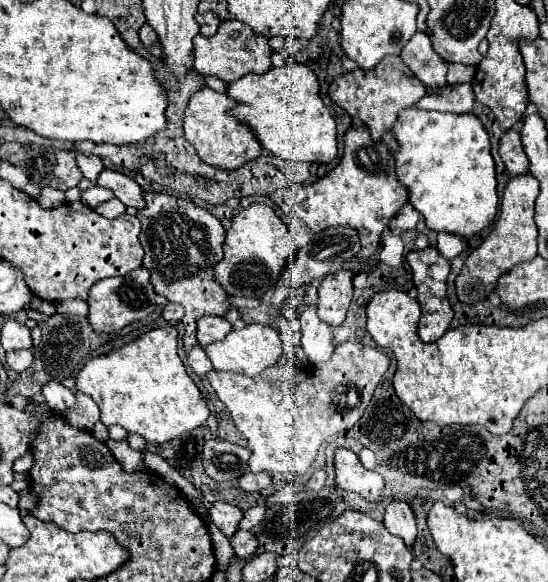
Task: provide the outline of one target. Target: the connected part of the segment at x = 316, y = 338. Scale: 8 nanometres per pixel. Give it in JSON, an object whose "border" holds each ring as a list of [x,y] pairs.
{"border":[[[303,307],[301,331],[303,331],[301,347],[309,363],[311,365],[325,363],[331,357],[331,351],[335,351],[335,345],[333,345],[333,335],[329,325],[317,317],[315,307]]]}

